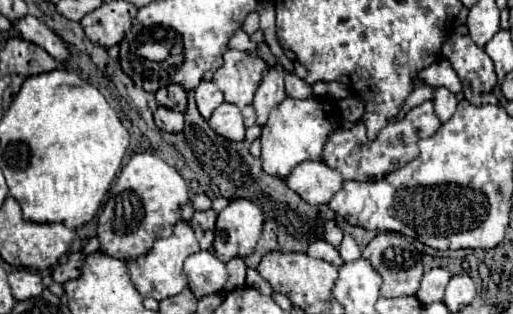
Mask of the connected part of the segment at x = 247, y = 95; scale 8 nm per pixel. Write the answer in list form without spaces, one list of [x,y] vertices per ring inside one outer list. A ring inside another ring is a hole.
[[[227,49],[223,55],[223,65],[213,73],[213,83],[217,83],[227,103],[245,107],[253,101],[253,95],[267,67],[267,61],[257,55]]]

